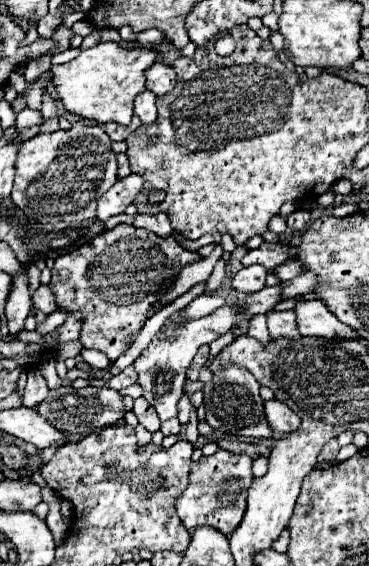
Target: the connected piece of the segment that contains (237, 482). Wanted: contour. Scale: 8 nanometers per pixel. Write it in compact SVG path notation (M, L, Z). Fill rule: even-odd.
M218 450L212 456L202 456L198 462L192 462L188 488L176 500L176 512L182 524L188 530L194 530L198 526L212 526L230 536L244 518L246 490L250 488L252 480L252 458L248 454Z

